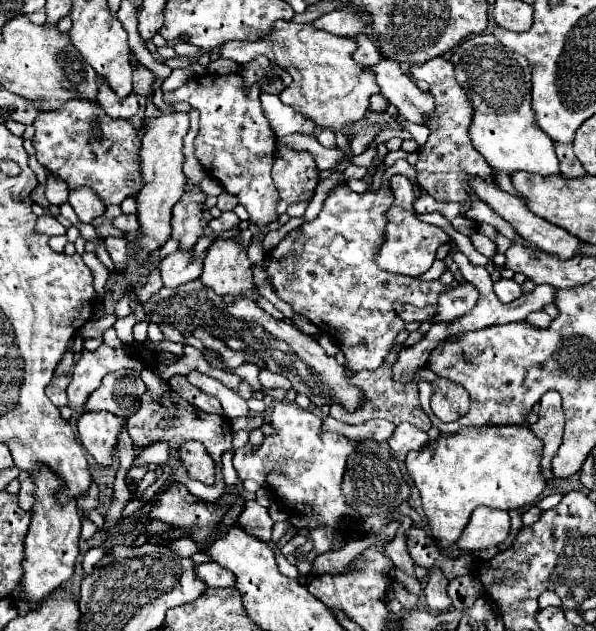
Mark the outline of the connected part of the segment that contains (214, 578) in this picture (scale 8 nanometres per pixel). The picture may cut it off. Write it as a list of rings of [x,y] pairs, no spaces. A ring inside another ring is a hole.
[[[206,562],[206,564],[198,564],[196,566],[196,574],[198,578],[202,578],[208,586],[218,586],[218,588],[230,588],[236,584],[236,576],[232,572],[228,572],[226,568],[222,568],[216,562]]]

